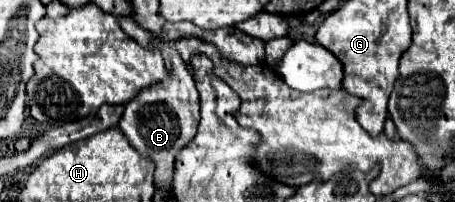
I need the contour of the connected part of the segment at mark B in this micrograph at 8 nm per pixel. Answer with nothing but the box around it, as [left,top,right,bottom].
[119,35,199,185]

